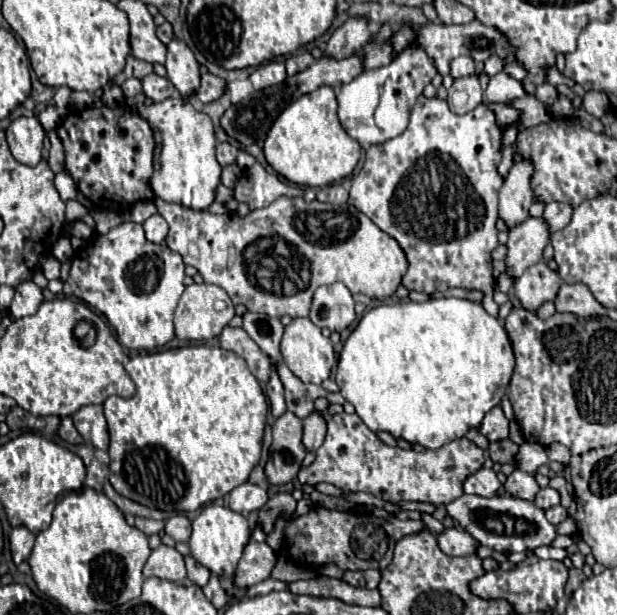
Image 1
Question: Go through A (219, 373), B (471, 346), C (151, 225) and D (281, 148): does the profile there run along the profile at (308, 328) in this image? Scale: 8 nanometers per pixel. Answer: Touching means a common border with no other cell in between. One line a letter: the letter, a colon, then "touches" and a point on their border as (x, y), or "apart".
A: apart
B: touches (335, 365)
C: apart
D: apart

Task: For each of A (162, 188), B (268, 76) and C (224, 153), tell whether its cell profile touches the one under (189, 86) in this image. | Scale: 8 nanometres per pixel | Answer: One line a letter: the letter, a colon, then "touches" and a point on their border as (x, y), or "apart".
A: touches (182, 97)
B: apart
C: apart

